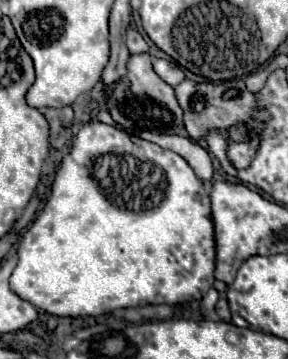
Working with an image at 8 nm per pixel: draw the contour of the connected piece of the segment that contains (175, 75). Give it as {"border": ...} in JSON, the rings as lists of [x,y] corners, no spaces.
{"border":[[[154,58],[152,64],[154,64],[154,72],[156,72],[164,82],[168,82],[170,86],[178,86],[178,84],[184,80],[184,72],[182,72],[182,68],[180,68],[176,62]]]}

